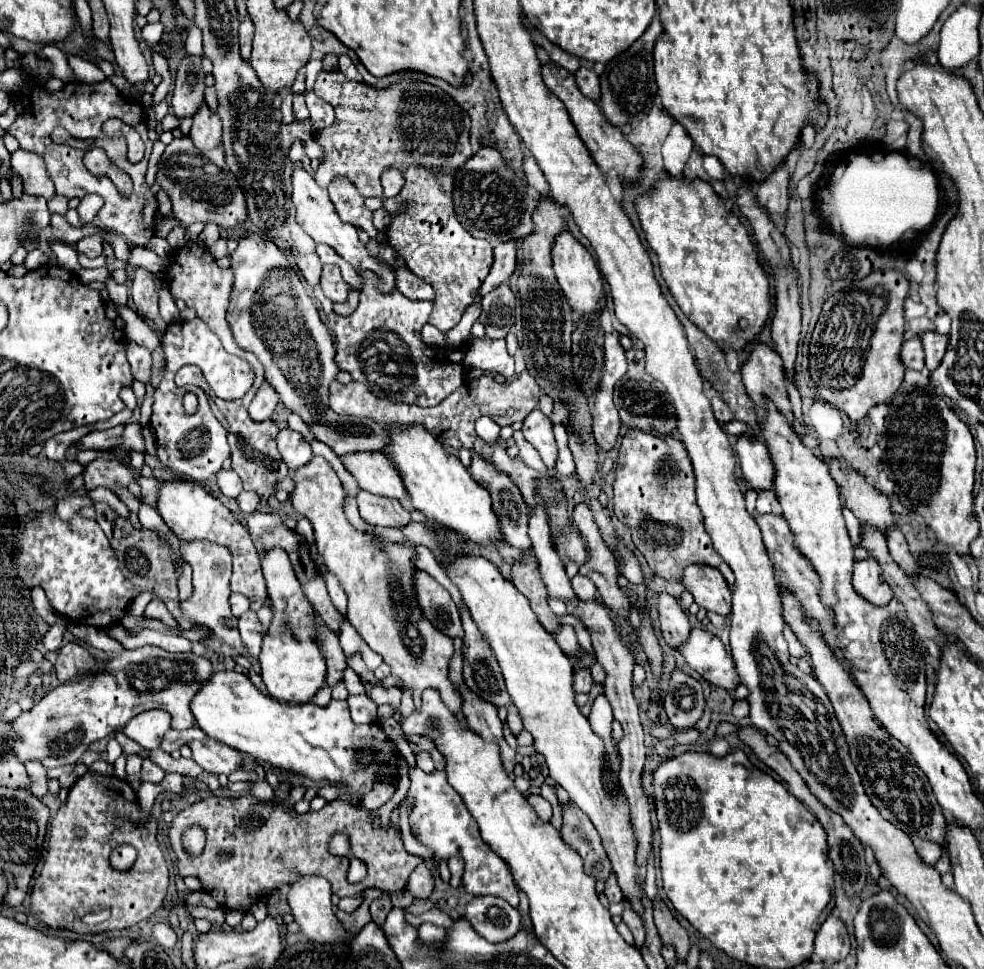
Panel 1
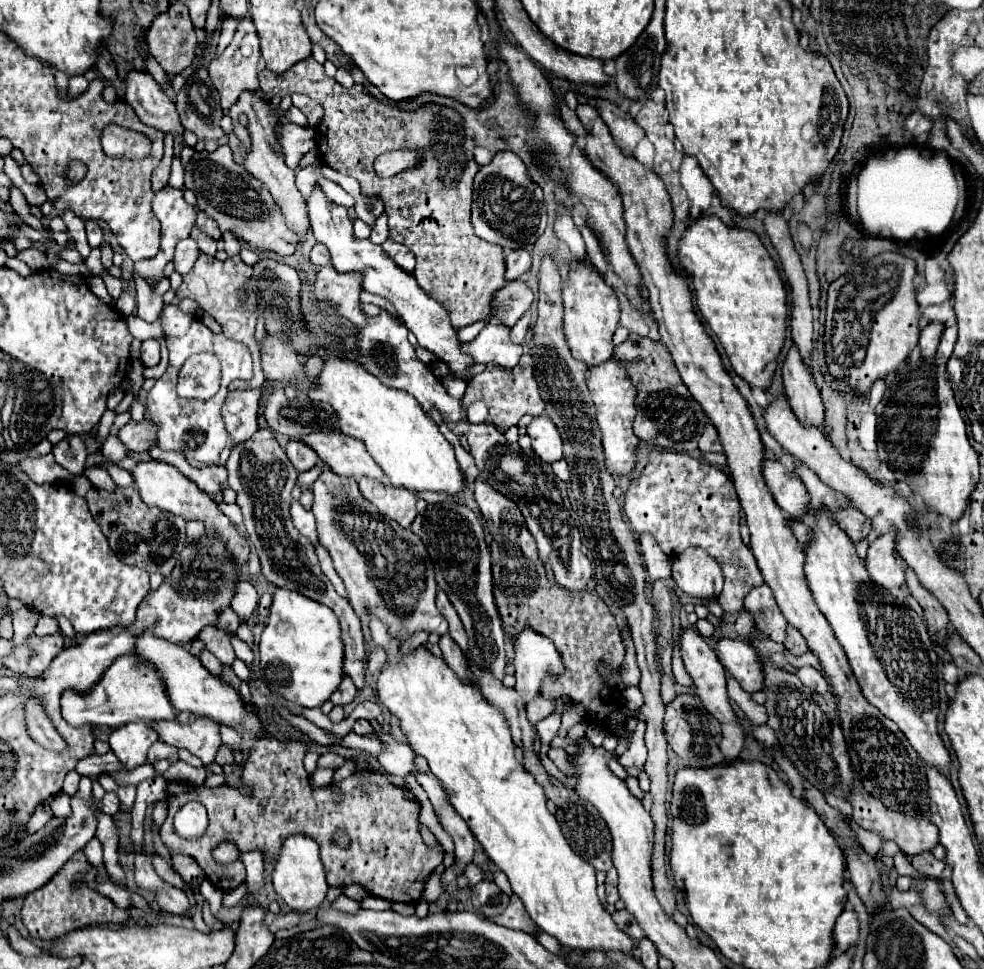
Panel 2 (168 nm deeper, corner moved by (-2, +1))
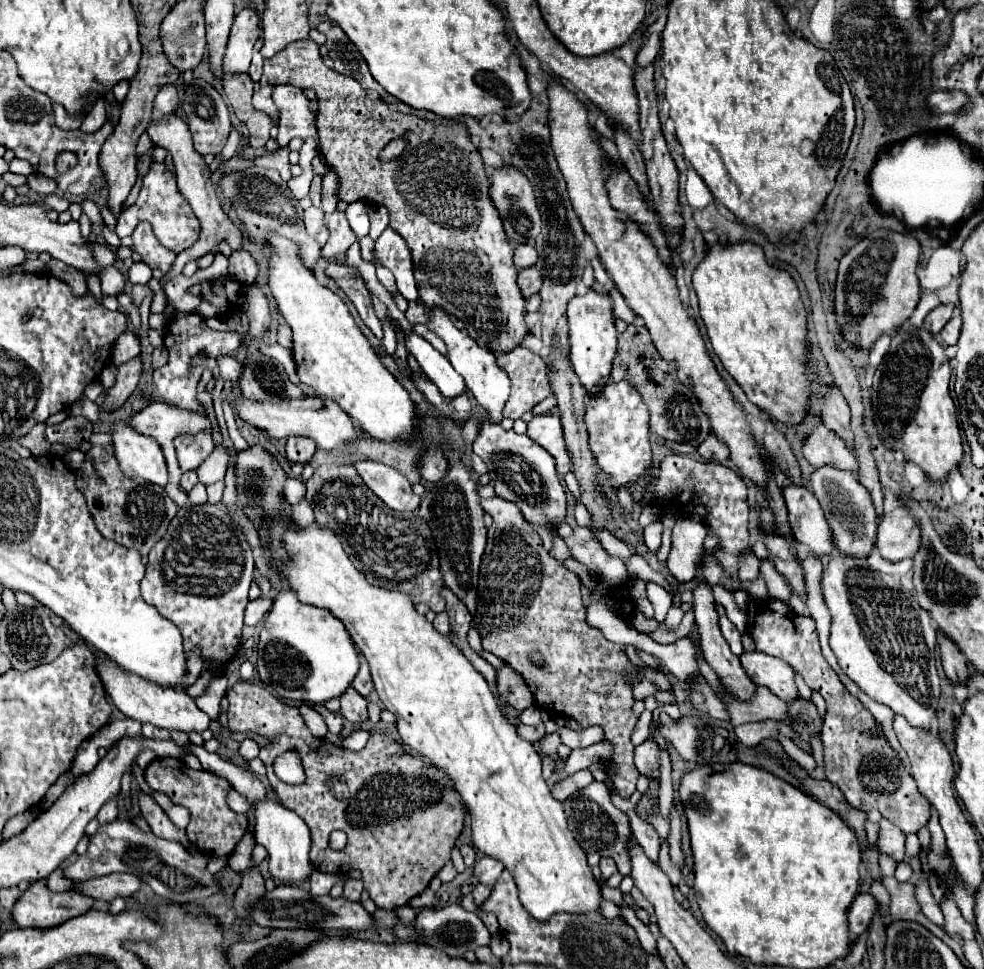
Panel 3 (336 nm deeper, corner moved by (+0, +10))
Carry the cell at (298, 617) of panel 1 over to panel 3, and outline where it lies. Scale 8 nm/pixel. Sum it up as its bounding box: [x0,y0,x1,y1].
[257,589,359,703]

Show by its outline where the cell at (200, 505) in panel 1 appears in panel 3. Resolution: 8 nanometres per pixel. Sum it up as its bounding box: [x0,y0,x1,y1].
[111,421,167,487]

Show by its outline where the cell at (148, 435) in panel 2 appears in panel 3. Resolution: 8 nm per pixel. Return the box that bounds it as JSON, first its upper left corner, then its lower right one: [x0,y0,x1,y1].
[133,403,215,507]

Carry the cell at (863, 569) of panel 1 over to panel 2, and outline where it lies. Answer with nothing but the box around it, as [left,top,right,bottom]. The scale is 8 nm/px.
[865,534,905,590]

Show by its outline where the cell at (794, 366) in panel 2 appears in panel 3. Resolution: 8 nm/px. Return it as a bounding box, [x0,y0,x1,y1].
[803,423,859,475]

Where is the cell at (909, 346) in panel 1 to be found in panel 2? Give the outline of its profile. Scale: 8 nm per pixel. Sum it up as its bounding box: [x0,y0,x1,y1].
[919,324,943,360]

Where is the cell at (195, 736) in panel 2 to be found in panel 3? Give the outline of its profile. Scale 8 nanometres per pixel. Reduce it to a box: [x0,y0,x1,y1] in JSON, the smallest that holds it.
[95,657,211,733]

